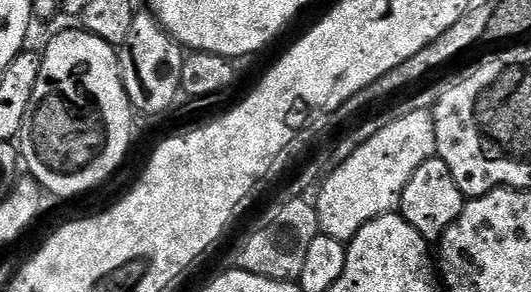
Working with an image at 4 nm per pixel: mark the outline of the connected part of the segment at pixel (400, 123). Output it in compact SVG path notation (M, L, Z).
M432 111L409 112L406 116L391 121L390 124L386 123L366 144L359 145L346 161L336 165L329 177L328 175L324 177L325 185L322 186L317 200L315 199L321 232L336 240L348 242L363 225L371 222L376 216L392 213L401 203L401 195L407 182L411 182L411 174L415 174L415 170L423 166L423 162L434 159L436 150Z

